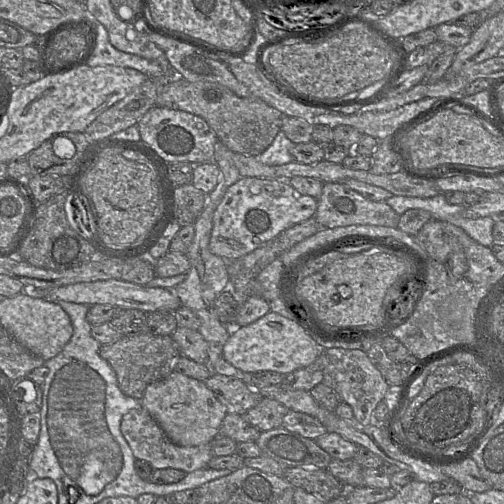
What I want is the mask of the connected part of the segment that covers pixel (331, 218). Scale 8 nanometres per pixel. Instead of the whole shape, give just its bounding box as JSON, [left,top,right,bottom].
[314,183,400,228]

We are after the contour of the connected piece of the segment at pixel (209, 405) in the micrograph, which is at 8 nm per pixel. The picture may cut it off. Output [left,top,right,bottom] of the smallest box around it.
[140,371,227,447]

